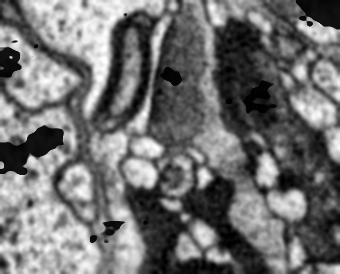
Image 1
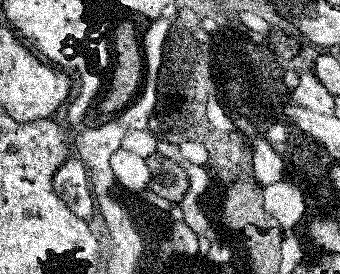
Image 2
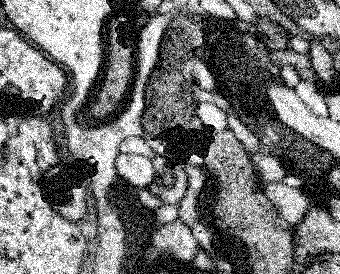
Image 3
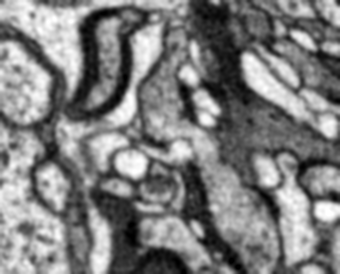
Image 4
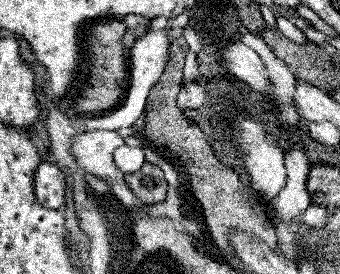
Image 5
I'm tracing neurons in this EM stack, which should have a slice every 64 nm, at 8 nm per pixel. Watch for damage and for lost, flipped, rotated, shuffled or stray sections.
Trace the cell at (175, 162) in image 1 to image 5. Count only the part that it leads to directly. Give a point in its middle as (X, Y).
(149, 184)

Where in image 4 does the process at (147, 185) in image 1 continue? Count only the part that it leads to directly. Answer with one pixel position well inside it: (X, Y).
(130, 163)

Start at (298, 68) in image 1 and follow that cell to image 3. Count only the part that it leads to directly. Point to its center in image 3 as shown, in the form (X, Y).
(315, 98)

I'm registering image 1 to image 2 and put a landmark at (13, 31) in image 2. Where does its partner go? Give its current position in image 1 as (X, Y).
(18, 33)

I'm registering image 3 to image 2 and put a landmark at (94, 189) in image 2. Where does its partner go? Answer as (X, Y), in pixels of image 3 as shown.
(98, 192)

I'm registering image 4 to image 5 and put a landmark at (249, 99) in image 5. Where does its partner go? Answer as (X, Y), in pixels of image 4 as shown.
(252, 102)

